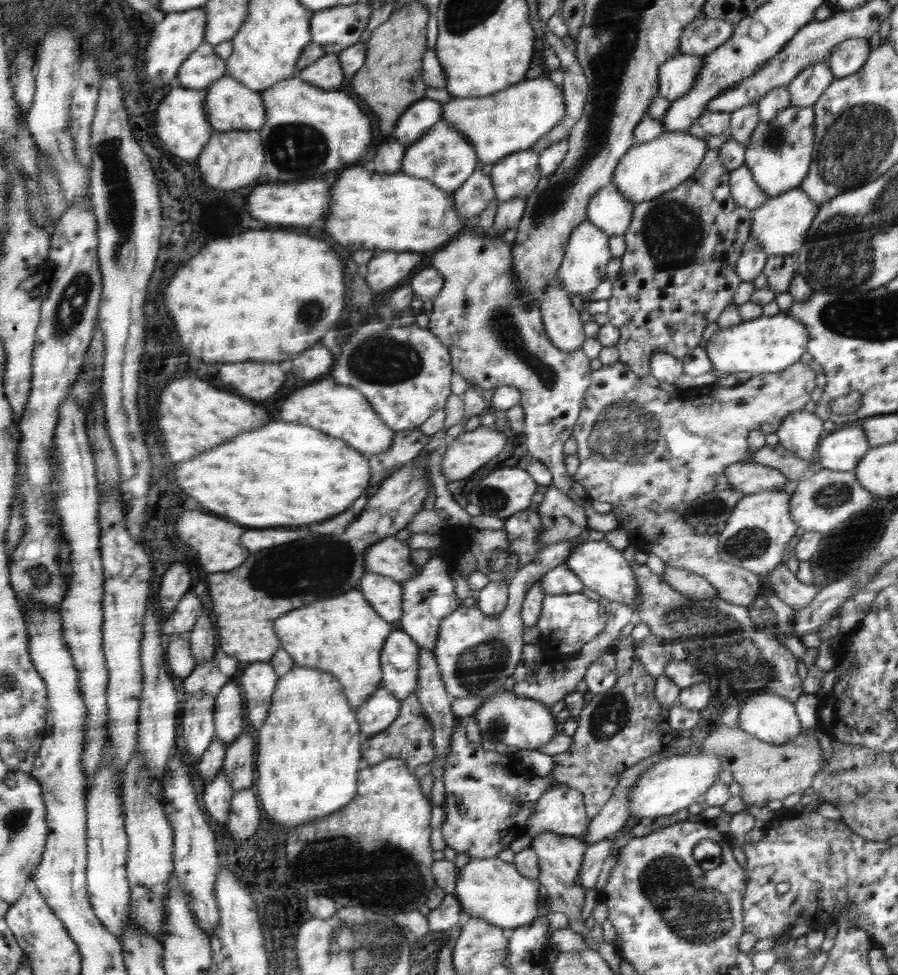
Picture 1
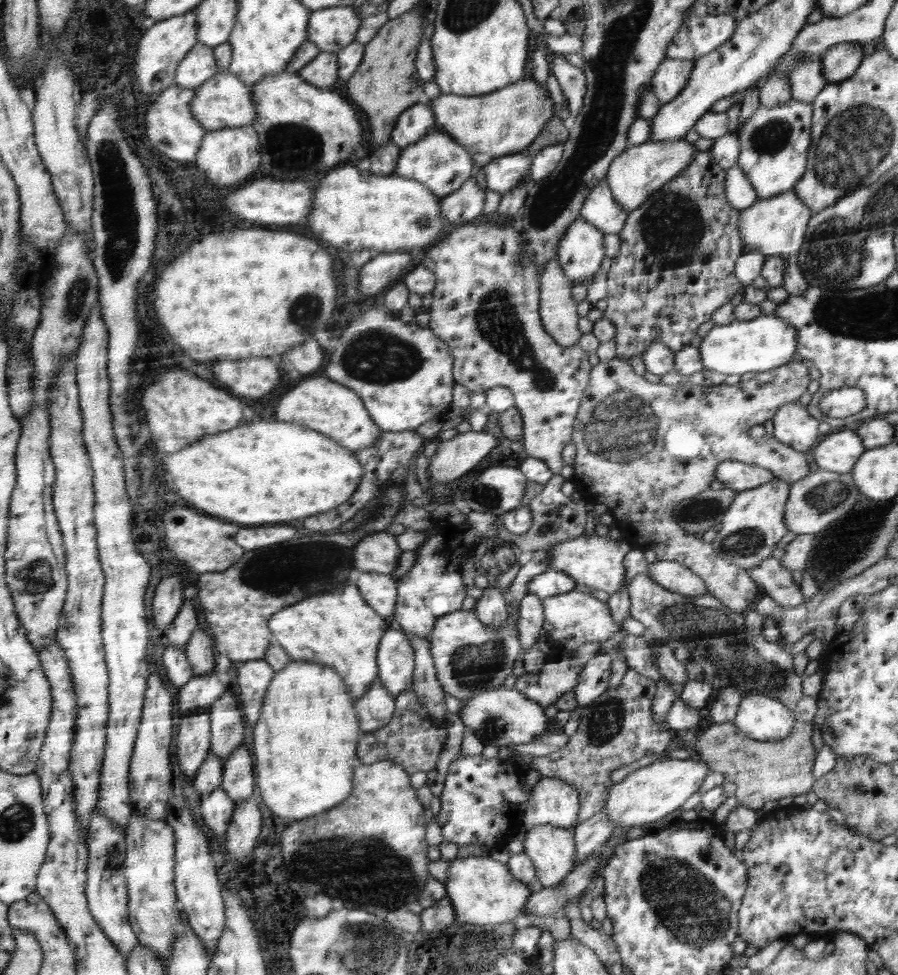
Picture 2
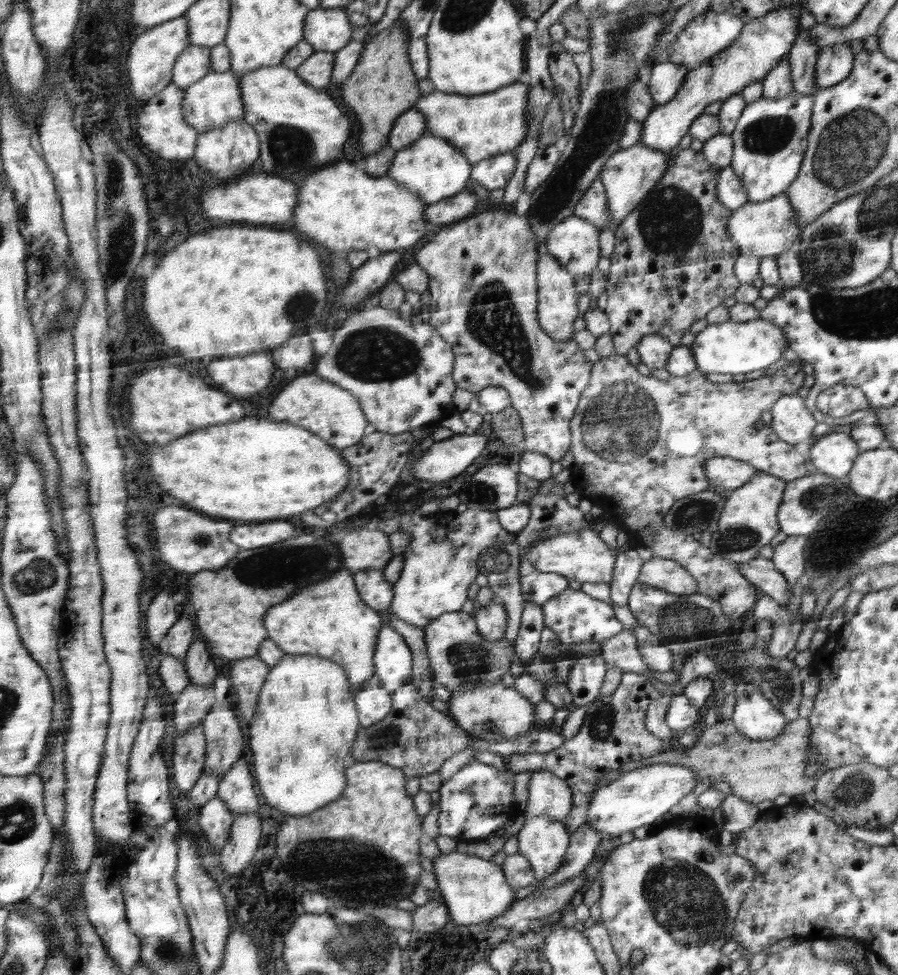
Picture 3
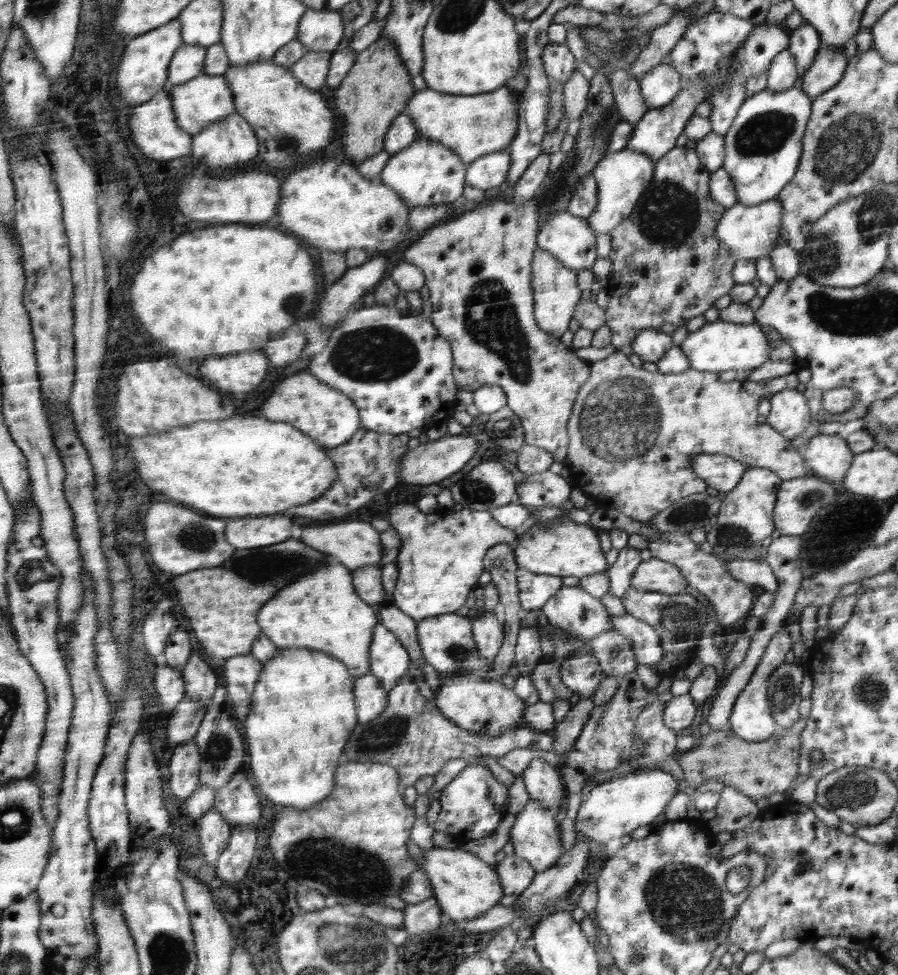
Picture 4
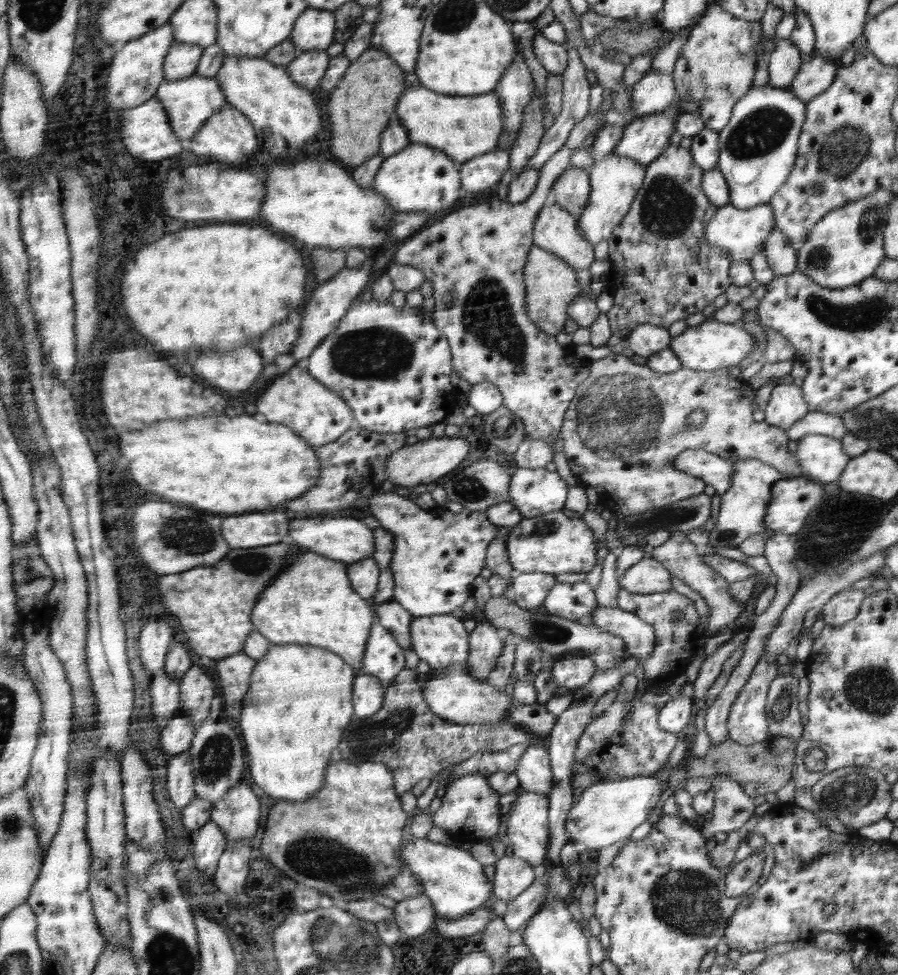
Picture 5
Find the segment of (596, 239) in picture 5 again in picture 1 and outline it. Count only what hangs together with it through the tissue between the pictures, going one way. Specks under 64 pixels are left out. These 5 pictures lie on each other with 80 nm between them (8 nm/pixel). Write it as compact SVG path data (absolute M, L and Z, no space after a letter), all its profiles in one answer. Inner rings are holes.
M682 130L670 134L663 133L644 144L634 144L620 160L612 182L616 185L618 192L635 205L659 197L693 176L704 160L705 154L710 150L705 143L708 138L707 135L705 138L699 138L688 130Z

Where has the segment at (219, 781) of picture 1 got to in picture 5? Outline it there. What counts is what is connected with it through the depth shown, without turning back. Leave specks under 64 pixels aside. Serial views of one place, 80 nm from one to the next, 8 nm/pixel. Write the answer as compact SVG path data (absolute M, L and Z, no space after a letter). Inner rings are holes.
M212 817L194 835L193 857L198 872L214 880L220 858L228 848L228 840L221 827L211 820Z

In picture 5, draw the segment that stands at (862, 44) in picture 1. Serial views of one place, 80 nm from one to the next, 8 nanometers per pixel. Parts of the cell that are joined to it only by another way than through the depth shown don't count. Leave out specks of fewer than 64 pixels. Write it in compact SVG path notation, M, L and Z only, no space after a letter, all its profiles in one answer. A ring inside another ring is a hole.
M814 54L809 61L803 62L788 89L793 91L798 98L808 102L822 94L829 84L834 82L838 67L842 67L840 59L834 60Z

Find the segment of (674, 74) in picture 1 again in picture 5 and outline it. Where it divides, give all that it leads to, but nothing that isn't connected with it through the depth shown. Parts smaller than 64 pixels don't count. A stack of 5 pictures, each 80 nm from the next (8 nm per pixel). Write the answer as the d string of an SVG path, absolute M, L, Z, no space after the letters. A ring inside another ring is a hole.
M650 70L631 86L631 110L634 118L664 111L677 99L672 74Z

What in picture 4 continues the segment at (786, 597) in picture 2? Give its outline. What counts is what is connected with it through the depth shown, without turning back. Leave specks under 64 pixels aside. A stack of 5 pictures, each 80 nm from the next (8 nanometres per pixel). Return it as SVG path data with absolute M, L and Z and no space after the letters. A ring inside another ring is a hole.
M731 559L727 560L730 575L740 579L746 585L761 586L765 591L774 593L777 591L777 578L770 565L763 561L756 563L754 560Z

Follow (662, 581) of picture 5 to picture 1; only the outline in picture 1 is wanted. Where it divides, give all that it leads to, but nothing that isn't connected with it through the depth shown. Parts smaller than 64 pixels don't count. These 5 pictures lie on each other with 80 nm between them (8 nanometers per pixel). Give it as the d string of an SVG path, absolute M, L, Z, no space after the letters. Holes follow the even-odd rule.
M666 565L662 577L674 590L688 598L704 600L719 597L720 594L713 583L689 570Z

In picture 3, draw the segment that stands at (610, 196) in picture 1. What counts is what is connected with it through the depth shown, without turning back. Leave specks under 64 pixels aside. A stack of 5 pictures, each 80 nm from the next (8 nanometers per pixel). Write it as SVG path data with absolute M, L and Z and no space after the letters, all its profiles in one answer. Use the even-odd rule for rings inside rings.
M594 180L592 186L588 188L588 192L577 202L576 208L573 210L574 215L588 220L588 222L594 222L602 230L610 229L612 220L610 220L610 212L607 210L606 199L602 182Z

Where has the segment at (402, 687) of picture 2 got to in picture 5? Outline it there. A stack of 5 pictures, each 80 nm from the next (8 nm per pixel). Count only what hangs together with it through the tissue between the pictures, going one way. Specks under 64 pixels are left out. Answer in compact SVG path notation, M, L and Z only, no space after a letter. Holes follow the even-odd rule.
M374 622L358 674L377 676L384 688L388 688L405 668L404 648L386 627Z

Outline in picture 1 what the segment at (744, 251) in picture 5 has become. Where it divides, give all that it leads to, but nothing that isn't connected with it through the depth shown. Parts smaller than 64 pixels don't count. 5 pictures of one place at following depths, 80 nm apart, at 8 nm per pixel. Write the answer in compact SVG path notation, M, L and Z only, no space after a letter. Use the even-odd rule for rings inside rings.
M799 187L790 189L777 197L769 198L764 201L764 204L752 210L753 230L750 233L750 238L760 240L762 251L768 257L771 255L792 256L805 245L805 238L809 233L810 226L813 225L819 208L820 204L809 198L809 195Z

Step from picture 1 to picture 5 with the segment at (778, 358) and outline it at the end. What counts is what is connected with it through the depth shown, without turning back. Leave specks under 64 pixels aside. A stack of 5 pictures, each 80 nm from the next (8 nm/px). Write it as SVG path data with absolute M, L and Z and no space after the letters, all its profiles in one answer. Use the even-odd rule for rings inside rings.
M710 318L695 327L687 327L681 334L674 337L669 348L676 352L682 361L682 367L696 371L714 371L722 368L734 368L746 358L750 358L754 339L749 330L740 323L725 323Z

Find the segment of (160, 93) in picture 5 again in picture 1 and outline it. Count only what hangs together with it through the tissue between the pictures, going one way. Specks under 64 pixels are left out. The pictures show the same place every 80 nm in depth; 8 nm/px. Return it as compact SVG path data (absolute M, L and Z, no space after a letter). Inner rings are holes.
M231 76L222 77L214 84L205 88L205 114L209 125L217 131L257 130L259 131L268 121L268 108L264 105L261 93L234 80Z

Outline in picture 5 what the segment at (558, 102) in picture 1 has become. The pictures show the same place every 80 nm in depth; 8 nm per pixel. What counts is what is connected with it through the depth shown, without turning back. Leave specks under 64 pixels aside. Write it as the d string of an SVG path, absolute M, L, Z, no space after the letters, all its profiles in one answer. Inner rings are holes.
M418 85L405 90L404 96L397 102L395 115L405 126L410 143L425 144L445 151L454 162L459 163L496 150L504 125L501 98L492 91L459 97L438 94Z

